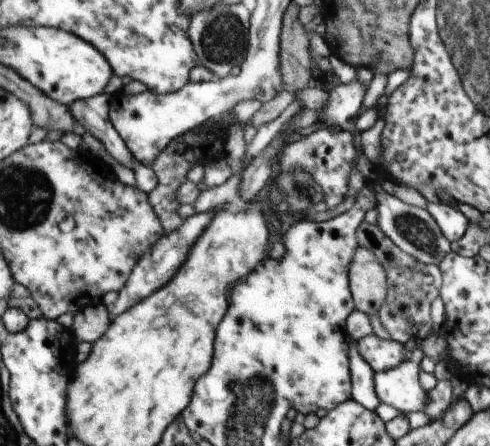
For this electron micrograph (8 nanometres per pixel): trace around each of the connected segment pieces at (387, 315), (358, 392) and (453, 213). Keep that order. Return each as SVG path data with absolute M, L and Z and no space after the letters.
M362 221L357 230L358 248L370 250L377 259L379 266L384 267L386 274L385 304L379 307L377 315L381 326L389 334L389 338L400 345L414 340L423 340L427 334L431 334L431 320L429 320L429 304L437 298L439 284L442 284L442 276L439 276L437 265L426 265L411 258L402 250L399 250L379 230L376 224Z
M349 340L347 346L351 346L350 354L350 378L351 378L351 399L358 402L367 410L373 412L379 406L374 390L373 371L359 354L357 354L356 343Z
M427 202L424 209L433 218L433 222L437 224L441 234L450 243L459 240L463 236L468 221L460 211L440 202Z

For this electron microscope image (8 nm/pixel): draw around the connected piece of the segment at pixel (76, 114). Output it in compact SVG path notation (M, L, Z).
M98 94L68 106L74 121L103 144L108 156L119 166L131 170L131 156L125 143L109 122L108 96Z

